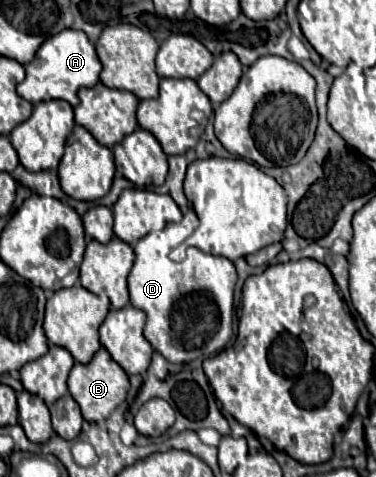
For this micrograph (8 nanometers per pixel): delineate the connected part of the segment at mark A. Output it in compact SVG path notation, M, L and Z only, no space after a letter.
M64 29L52 37L48 37L36 57L26 65L26 79L16 87L18 95L24 97L30 103L50 101L50 99L64 99L72 107L80 103L78 89L80 87L94 87L98 83L102 67L98 61L98 55L94 51L94 45L88 41L84 31L78 29Z

